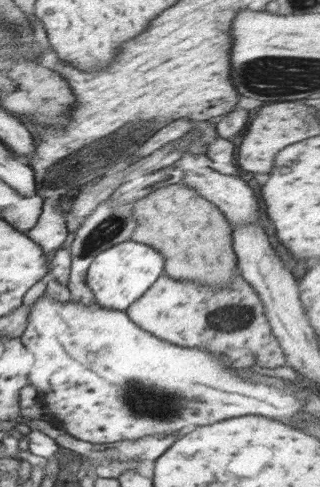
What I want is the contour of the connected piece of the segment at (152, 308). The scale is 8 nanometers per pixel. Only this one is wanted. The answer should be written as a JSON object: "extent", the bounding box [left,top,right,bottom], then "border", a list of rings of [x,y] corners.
{"extent":[126,273,261,348],"border":[[[162,273],[151,288],[127,308],[126,313],[137,326],[157,338],[177,346],[195,348],[201,344],[201,334],[209,324],[207,322],[209,314],[227,306],[261,306],[255,290],[239,274],[232,280],[231,288],[227,288],[229,292],[219,292],[219,294],[213,294],[209,288],[197,286],[193,282],[195,281],[175,280]]]}

